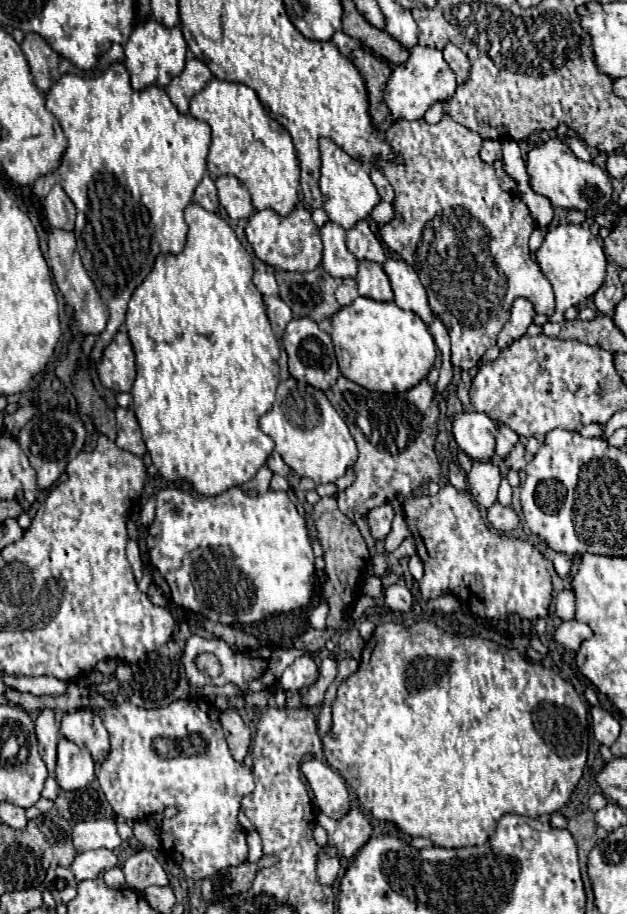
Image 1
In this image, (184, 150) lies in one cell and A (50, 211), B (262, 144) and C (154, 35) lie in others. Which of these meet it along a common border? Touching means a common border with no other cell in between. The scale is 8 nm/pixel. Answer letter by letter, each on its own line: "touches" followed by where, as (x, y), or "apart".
A: touches (71, 201)
B: touches (210, 136)
C: touches (131, 84)

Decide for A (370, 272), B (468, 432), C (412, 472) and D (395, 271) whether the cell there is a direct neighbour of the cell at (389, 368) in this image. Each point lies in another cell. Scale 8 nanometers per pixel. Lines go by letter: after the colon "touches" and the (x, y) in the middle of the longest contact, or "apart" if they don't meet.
A: touches (375, 299)
B: apart
C: touches (380, 391)
D: touches (412, 312)

